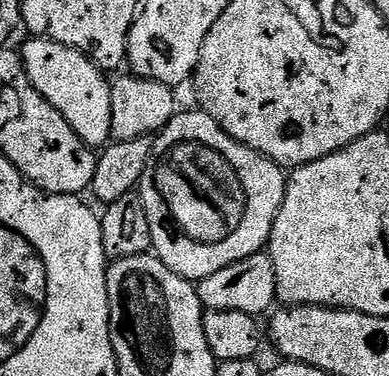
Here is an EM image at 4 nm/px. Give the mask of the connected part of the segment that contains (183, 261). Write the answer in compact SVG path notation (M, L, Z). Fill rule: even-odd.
M200 108L193 109L186 110L183 114L182 111L175 113L171 122L154 138L154 147L150 153L148 168L144 168L144 176L140 183L140 197L144 204L144 212L148 216L150 244L153 253L169 270L176 272L181 278L188 278L197 284L202 279L220 272L220 268L228 268L228 264L236 264L236 260L244 260L253 254L263 253L264 247L269 243L274 221L286 195L287 175L284 173L283 167L271 158L256 153L252 148L248 148L232 136L228 136L228 132L224 132L224 128L220 128L220 124L216 124L216 120L212 120L212 116L208 116Z

